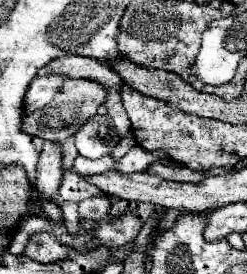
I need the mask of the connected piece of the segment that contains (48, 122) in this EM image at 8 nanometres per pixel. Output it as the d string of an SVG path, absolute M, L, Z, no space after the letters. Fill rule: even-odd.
M69 79L63 85L61 93L47 107L43 107L39 111L33 111L27 117L27 123L23 125L23 131L31 133L31 135L39 135L41 139L51 139L51 141L69 139L97 113L99 103L107 101L105 93L107 93L107 87L93 81L93 79Z

